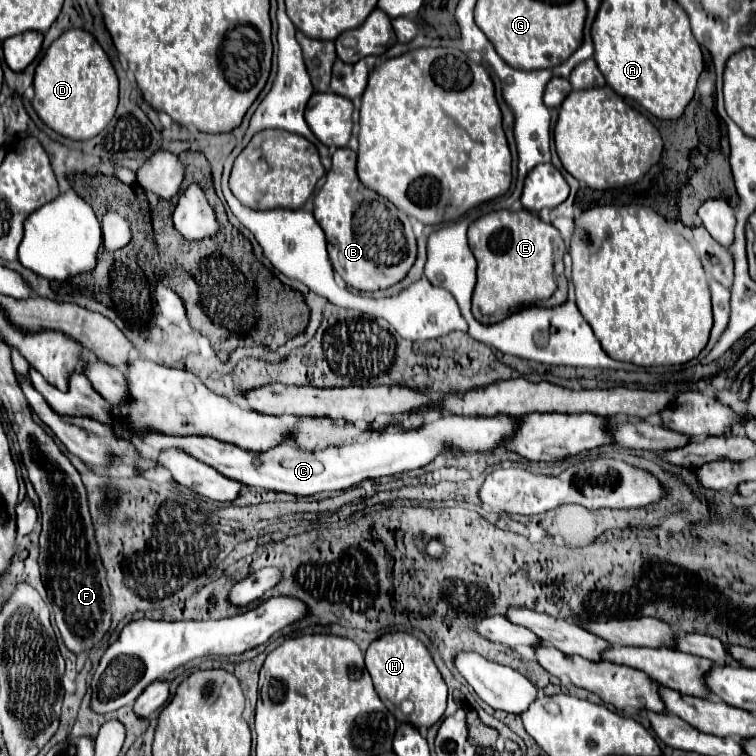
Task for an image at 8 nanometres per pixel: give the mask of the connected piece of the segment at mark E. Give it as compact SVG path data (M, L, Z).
M521 209L521 211L493 211L479 217L469 227L469 247L477 259L477 285L473 293L473 315L477 321L487 323L487 317L505 317L523 307L559 307L567 301L567 279L563 257L567 252L563 239L551 223L539 219L539 215Z

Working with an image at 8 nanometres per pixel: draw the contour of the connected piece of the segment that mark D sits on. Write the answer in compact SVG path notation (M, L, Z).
M69 29L51 43L35 69L33 109L57 133L69 139L91 139L101 133L117 109L117 73L97 39L83 29Z

